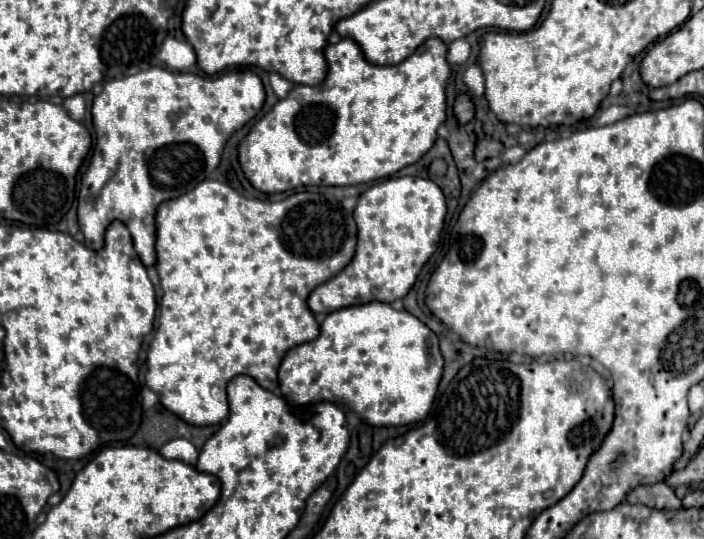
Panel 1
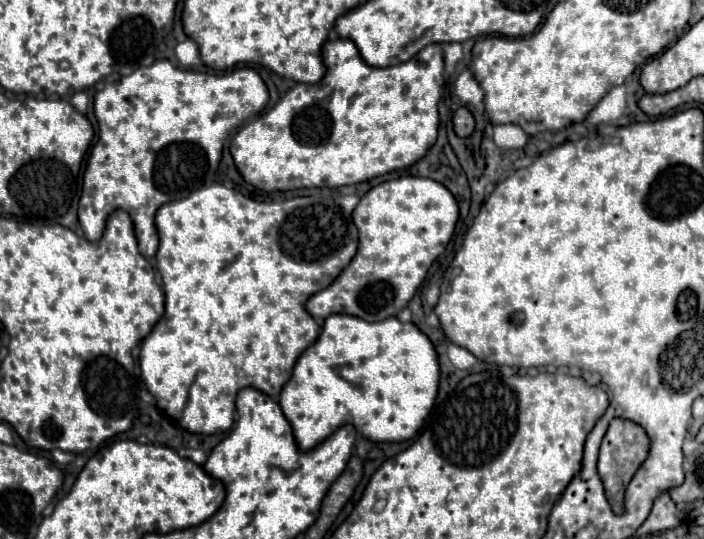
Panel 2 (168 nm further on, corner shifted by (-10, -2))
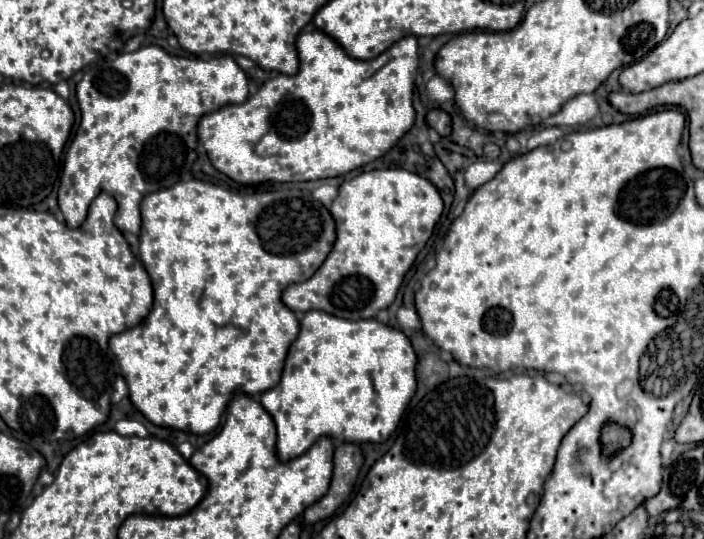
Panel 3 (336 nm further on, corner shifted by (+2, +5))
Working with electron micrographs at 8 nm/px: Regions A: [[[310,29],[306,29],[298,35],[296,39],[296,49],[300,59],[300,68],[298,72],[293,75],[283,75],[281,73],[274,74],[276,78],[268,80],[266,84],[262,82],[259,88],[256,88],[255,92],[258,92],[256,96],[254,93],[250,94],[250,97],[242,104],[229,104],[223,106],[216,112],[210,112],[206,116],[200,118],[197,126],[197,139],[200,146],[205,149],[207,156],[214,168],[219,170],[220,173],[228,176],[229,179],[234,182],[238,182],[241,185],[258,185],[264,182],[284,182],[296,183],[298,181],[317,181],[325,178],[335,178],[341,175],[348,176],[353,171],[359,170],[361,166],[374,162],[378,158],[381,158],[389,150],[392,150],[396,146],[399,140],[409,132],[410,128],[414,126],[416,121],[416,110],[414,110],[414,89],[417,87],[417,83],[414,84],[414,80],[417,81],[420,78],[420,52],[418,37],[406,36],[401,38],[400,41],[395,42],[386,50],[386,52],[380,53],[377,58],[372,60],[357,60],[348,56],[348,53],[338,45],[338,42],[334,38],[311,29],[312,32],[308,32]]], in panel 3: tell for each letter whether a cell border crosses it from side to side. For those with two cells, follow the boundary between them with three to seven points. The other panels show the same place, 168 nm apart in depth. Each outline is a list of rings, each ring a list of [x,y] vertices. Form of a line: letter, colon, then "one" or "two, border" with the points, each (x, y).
A: one

